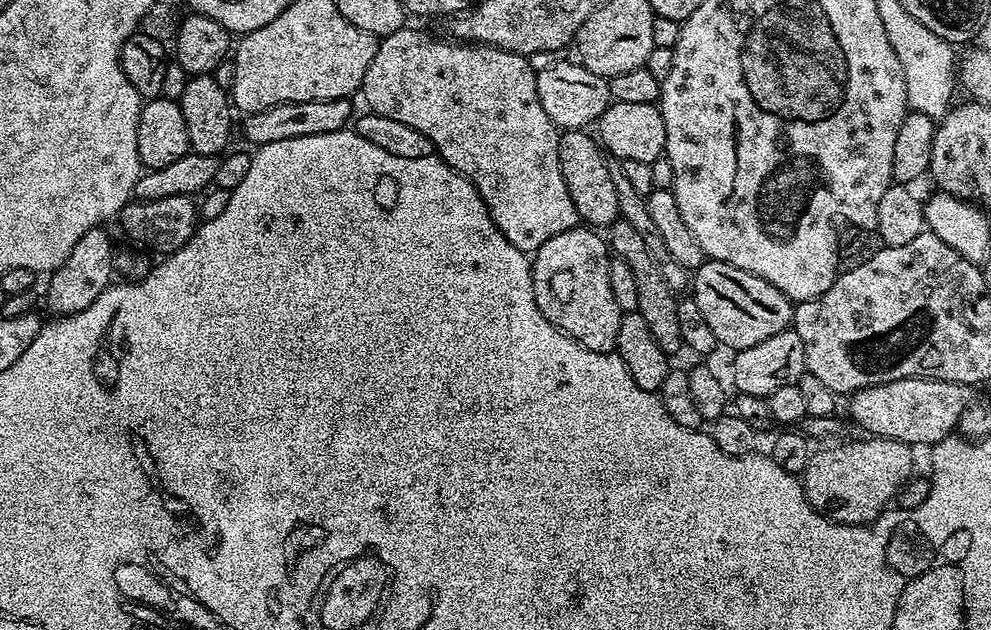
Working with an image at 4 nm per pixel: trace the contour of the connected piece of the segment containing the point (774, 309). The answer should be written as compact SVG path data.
M705 259L691 276L691 299L698 302L698 310L702 310L706 326L714 330L717 345L724 347L725 344L731 350L749 348L770 338L770 334L785 331L793 323L793 301L786 294L782 294L782 290L770 286L770 282L746 270L738 270L738 266Z

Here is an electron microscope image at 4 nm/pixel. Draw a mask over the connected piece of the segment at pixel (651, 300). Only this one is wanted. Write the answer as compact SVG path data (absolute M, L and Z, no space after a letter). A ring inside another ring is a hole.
M619 219L606 229L606 239L609 249L619 259L625 260L634 272L634 283L638 286L638 306L636 311L646 318L646 326L650 326L650 334L654 334L654 342L662 346L662 350L669 356L675 357L676 351L684 348L682 330L678 330L678 310L676 309L677 297L672 296L672 288L664 281L664 272L657 260L646 254L646 242L642 236L630 226L630 222Z

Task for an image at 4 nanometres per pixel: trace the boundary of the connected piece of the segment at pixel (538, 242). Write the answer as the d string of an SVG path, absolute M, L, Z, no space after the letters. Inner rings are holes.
M411 26L383 37L376 45L370 70L366 70L362 97L371 111L426 134L435 155L476 187L497 230L519 252L535 254L554 234L562 234L581 223L558 162L561 133L546 118L546 110L538 102L537 69L532 68L529 57L516 52L491 48L489 44L448 40L435 40Z

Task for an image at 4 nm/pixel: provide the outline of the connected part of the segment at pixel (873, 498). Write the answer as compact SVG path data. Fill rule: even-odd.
M881 436L860 439L864 440L813 451L802 473L804 496L810 506L837 524L871 524L912 476L913 449L909 445Z

